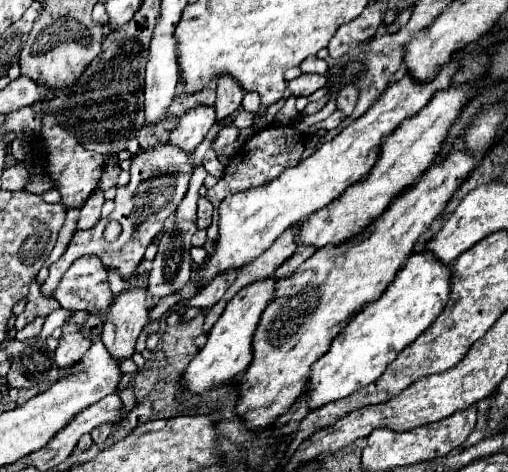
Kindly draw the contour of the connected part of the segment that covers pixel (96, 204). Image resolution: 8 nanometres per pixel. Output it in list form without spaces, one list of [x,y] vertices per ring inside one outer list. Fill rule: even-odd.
[[[98,188],[80,208],[80,218],[78,218],[78,228],[80,230],[88,230],[92,228],[98,220],[100,220],[100,210],[104,204],[104,192]]]

